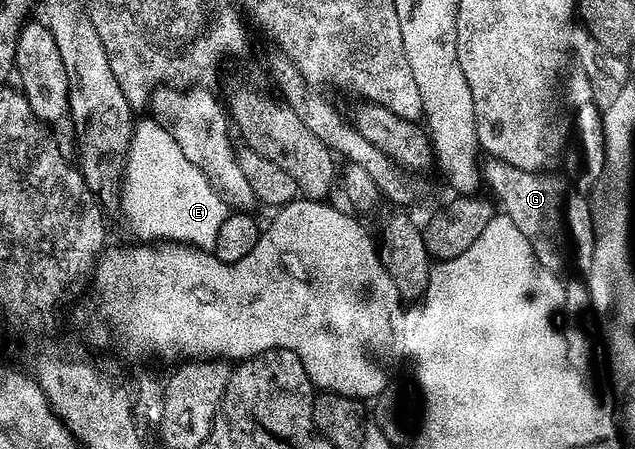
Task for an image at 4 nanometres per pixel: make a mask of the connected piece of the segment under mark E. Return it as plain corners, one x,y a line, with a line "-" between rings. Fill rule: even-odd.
140,121
131,135
118,209
123,209
127,226
140,243
190,244
198,251
210,251
229,208
201,170
177,148
177,140
159,122
146,121

